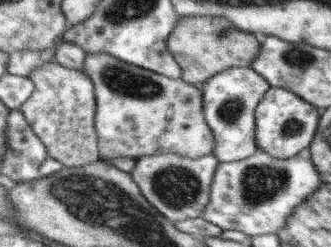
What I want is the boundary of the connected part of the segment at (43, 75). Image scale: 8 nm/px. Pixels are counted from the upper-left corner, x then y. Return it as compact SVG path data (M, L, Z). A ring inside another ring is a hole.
M54 59L29 77L35 89L20 109L42 138L50 156L68 168L100 160L94 118L96 99L91 78L82 71L62 66Z

